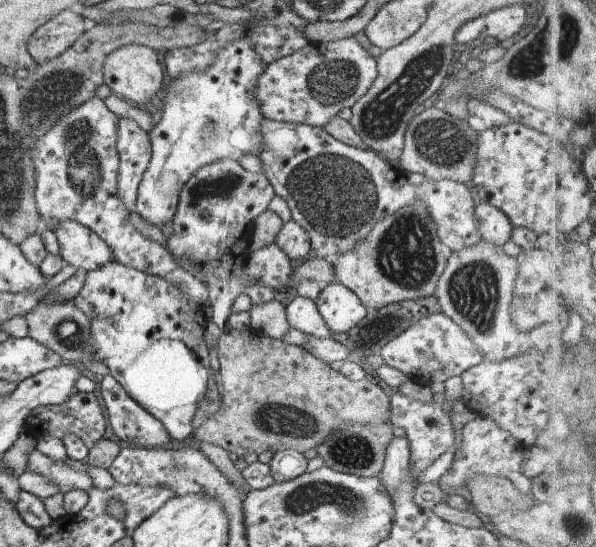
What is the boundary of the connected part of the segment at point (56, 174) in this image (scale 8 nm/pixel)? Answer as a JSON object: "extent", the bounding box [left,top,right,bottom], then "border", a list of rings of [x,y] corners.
{"extent":[32,95,208,308],"border":[[[93,95],[65,113],[36,142],[32,150],[34,199],[42,220],[47,220],[42,222],[42,227],[54,230],[54,226],[65,219],[80,222],[107,243],[115,261],[179,283],[186,296],[200,308],[208,300],[207,285],[182,269],[169,250],[139,234],[120,201],[117,188],[120,158],[116,149],[118,119],[104,101]]]}

